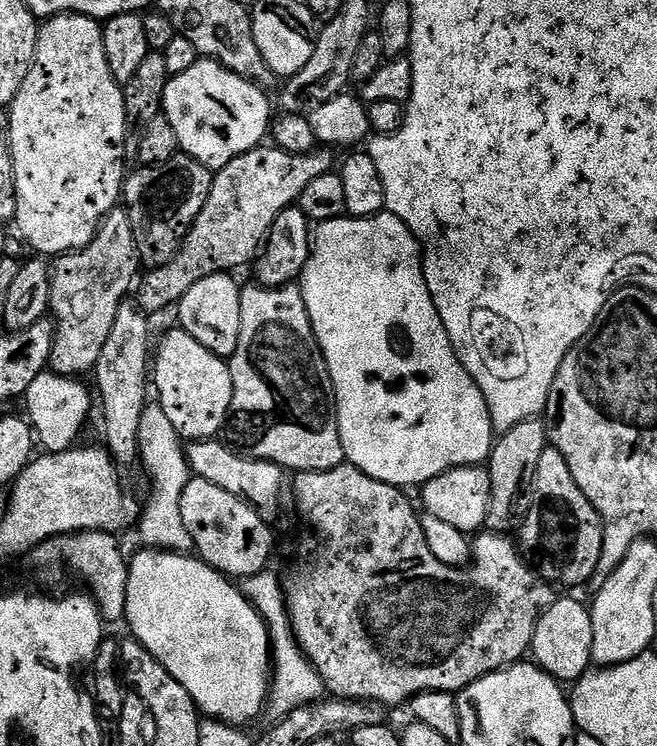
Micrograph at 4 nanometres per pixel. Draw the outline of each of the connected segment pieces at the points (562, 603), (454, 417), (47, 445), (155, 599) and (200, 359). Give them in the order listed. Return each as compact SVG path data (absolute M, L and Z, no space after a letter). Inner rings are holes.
M557 598L546 611L532 635L530 656L544 671L550 673L558 682L575 682L593 667L592 647L594 646L594 626L589 605L576 600Z
M385 210L379 212L377 216L357 216L317 223L312 237L312 250L308 253L308 265L298 281L298 287L304 293L312 329L330 374L332 395L336 401L336 417L344 447L344 459L347 463L378 482L386 482L401 490L408 490L411 484L422 486L438 478L438 474L449 472L451 468L470 468L483 465L487 461L488 455L492 452L494 433L486 398L474 382L474 378L470 378L470 374L456 357L456 351L452 349L452 343L446 334L446 326L442 326L438 306L434 306L434 298L430 298L430 290L426 286L424 277L424 258L420 251L420 243L393 212Z
M46 370L34 378L24 397L24 410L29 423L34 429L37 441L47 453L62 453L77 443L77 436L90 412L92 404L89 392L80 384L79 379L60 376L51 370Z
M147 546L141 547L141 552L131 553L128 560L128 581L126 582L126 610L124 620L131 635L146 651L152 655L153 660L159 660L161 666L167 670L177 682L190 694L190 698L196 703L197 709L205 717L219 720L221 724L233 726L248 726L259 712L265 711L268 702L268 689L270 687L270 645L268 642L268 626L260 617L260 611L253 606L243 591L235 588L233 581L222 572L217 572L209 564L192 554L183 552L165 552Z
M173 327L173 332L168 332L160 340L160 345L154 348L154 396L158 401L160 408L166 410L166 418L170 418L170 422L174 426L174 430L178 430L181 441L191 442L194 440L210 440L219 437L223 433L228 423L228 411L232 405L232 369L221 357L215 356L210 350L206 350L206 346L202 346L202 342L190 338L190 334L186 334L183 328Z

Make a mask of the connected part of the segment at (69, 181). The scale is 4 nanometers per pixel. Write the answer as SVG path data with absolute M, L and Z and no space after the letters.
M54 16L45 19L40 24L40 33L36 43L34 62L30 66L30 74L26 74L26 82L12 99L8 112L8 141L12 151L12 169L16 179L16 215L14 225L20 231L20 236L33 248L33 253L44 258L59 258L66 252L77 252L84 248L100 229L104 217L121 203L126 179L123 146L126 138L126 106L124 105L124 90L114 74L110 74L110 62L106 62L106 46L104 45L104 29L101 21L91 20L89 16Z

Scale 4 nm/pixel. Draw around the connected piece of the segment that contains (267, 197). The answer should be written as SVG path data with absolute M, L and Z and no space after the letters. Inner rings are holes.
M261 146L234 158L225 168L219 169L212 177L210 194L206 198L206 206L198 214L198 218L188 229L184 244L177 250L176 257L161 268L153 268L148 277L141 279L134 300L141 312L153 314L163 308L179 305L180 300L194 286L194 282L202 282L202 278L210 278L210 274L219 272L231 273L232 268L240 268L243 264L251 265L264 247L264 239L268 236L270 226L274 226L274 218L282 214L282 210L293 207L299 201L302 190L314 182L314 178L322 178L322 174L333 171L333 153L328 150L313 150L306 154L290 154L275 146Z

